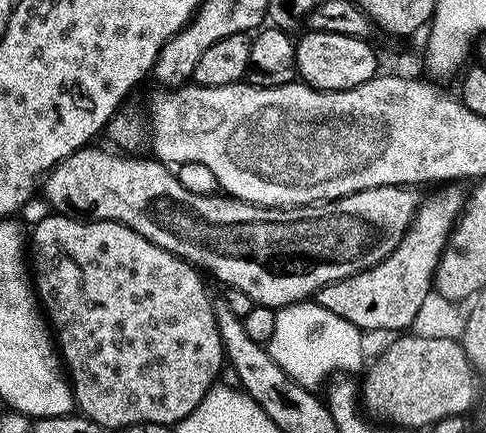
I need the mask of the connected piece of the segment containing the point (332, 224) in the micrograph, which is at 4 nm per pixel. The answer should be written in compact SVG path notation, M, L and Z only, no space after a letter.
M88 144L82 146L77 152L70 154L64 162L59 162L52 170L48 170L42 179L41 194L43 190L43 198L51 205L50 209L54 211L54 213L68 216L86 216L88 219L96 222L120 222L121 224L125 224L129 228L133 228L133 232L145 236L153 244L160 246L162 250L168 250L169 253L176 254L178 258L183 258L185 261L190 262L192 266L198 268L200 271L206 272L206 270L208 270L217 281L223 282L222 285L224 287L240 289L241 292L245 292L245 295L251 297L254 305L257 306L280 308L293 305L295 302L310 299L325 284L336 282L342 278L348 278L354 274L360 274L361 271L385 261L401 244L403 237L407 235L407 231L411 228L417 209L417 202L411 199L410 193L412 191L410 189L402 186L378 186L377 188L369 188L356 194L350 194L344 198L337 198L334 202L325 202L313 206L294 206L288 210L274 210L268 206L254 206L248 202L242 202L239 198L230 196L194 194L185 189L185 187L179 183L178 177L176 177L172 171L170 174L170 172L167 171L170 169L154 157L135 158L139 156L124 156L114 149L106 148L107 150L102 150L101 147L95 145L96 144Z

